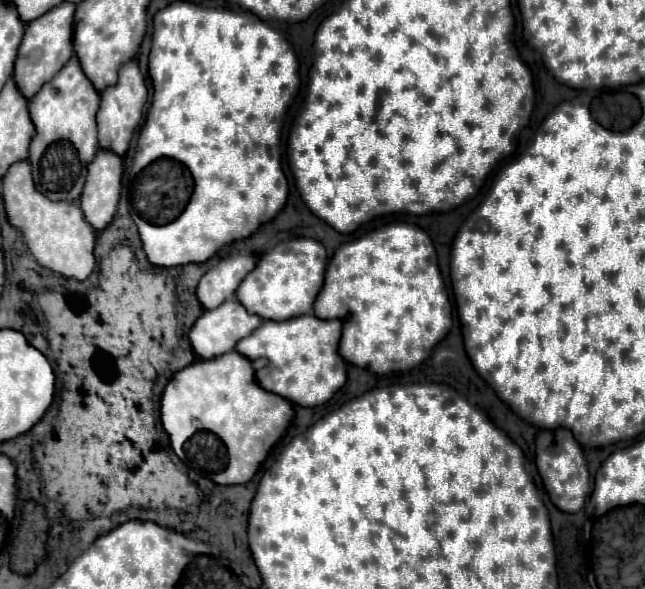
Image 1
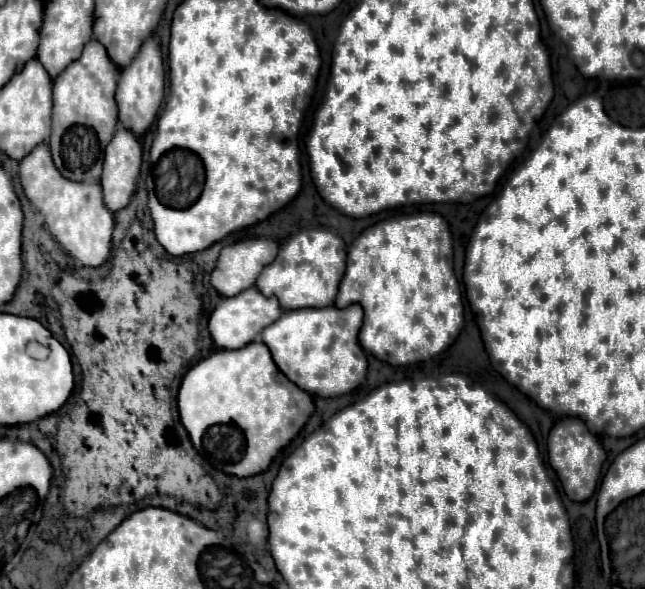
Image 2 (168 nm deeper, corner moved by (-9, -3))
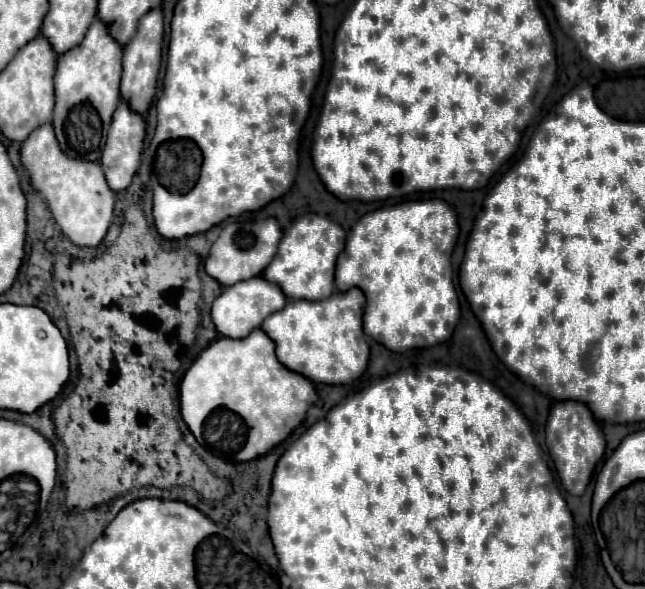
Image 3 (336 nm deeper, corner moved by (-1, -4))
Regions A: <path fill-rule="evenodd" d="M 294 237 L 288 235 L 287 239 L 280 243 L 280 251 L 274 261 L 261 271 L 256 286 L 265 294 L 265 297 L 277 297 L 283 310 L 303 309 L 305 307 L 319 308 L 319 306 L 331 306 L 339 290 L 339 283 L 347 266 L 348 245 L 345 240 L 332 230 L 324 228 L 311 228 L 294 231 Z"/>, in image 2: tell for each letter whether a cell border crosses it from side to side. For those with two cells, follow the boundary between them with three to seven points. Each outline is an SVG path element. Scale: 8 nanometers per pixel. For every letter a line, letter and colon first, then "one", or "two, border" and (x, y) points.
A: one

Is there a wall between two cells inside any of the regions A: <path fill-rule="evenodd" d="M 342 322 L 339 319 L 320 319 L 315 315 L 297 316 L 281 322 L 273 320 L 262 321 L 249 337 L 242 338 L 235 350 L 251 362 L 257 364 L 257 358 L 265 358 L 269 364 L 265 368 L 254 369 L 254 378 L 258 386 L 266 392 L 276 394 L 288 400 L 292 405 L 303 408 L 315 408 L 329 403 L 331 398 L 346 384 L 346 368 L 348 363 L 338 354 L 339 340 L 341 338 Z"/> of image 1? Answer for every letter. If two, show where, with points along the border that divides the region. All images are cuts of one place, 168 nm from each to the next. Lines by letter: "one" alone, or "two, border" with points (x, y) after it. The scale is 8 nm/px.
A: one

